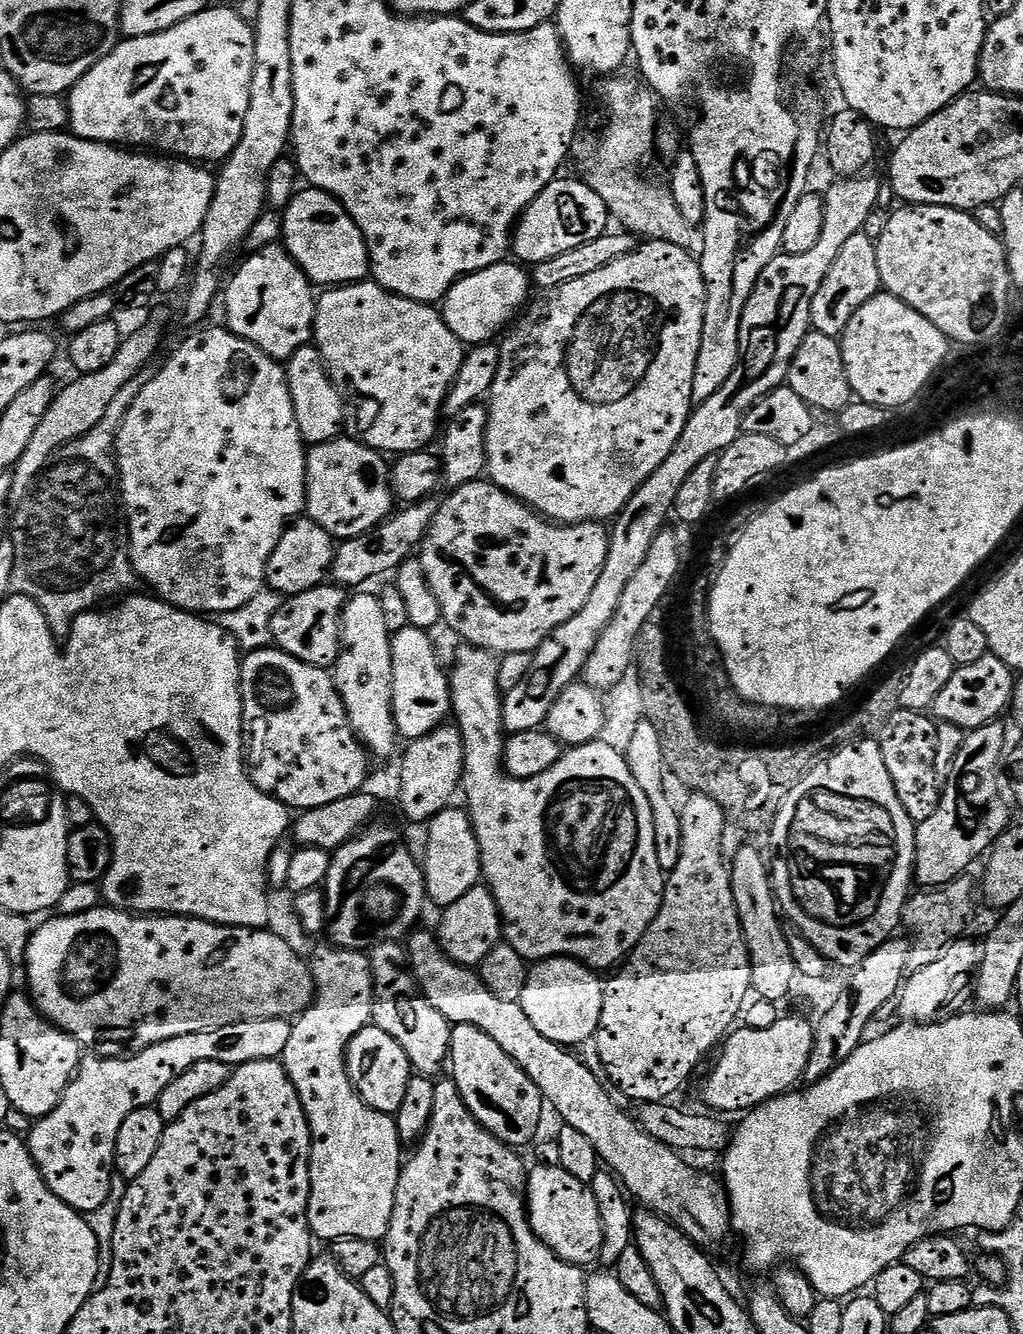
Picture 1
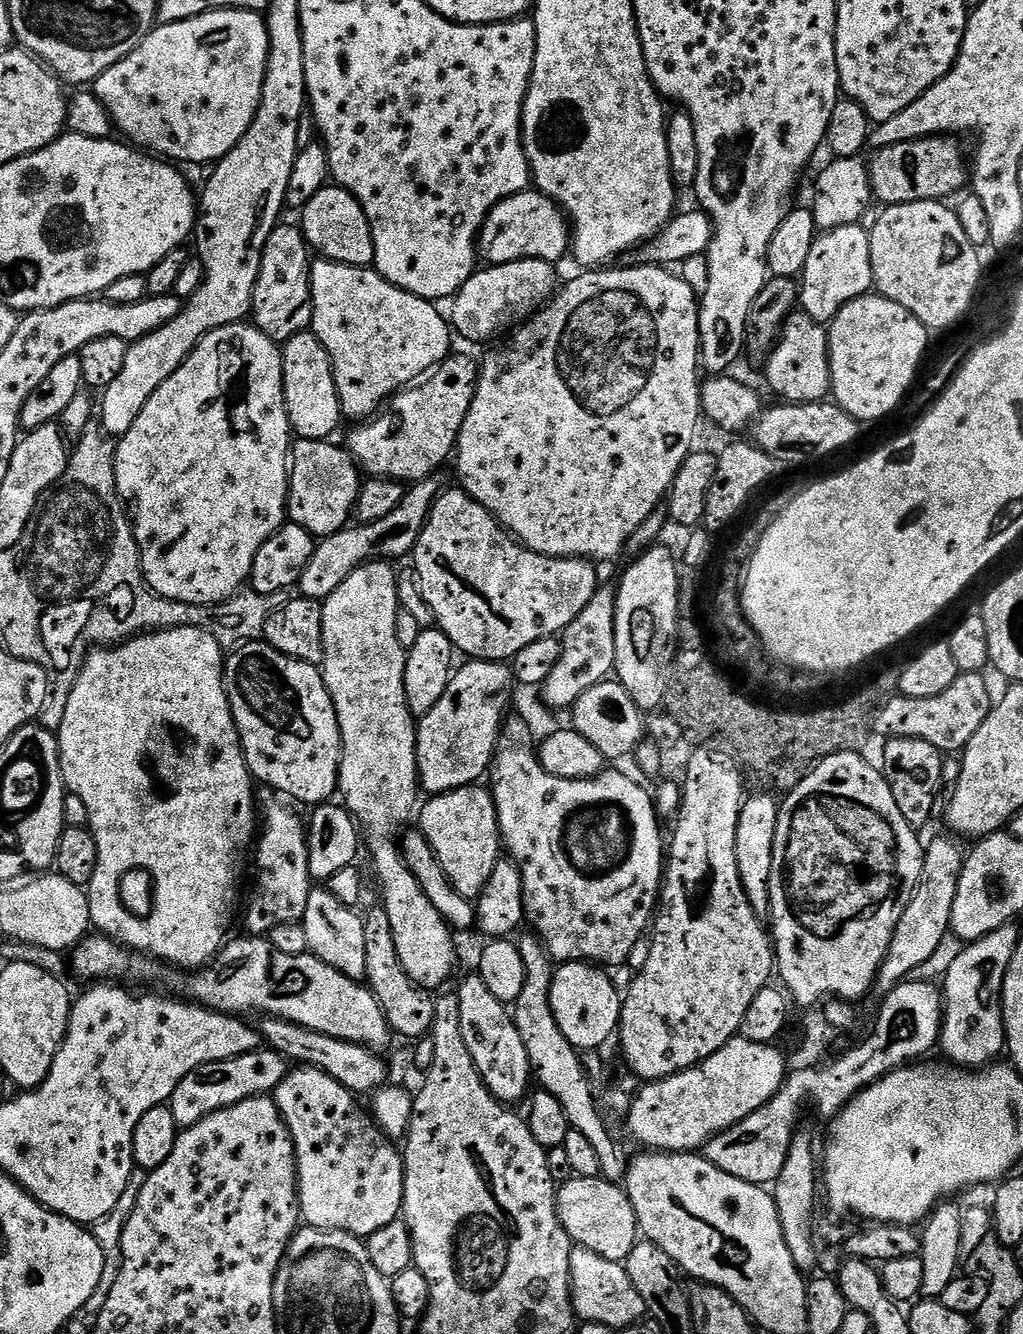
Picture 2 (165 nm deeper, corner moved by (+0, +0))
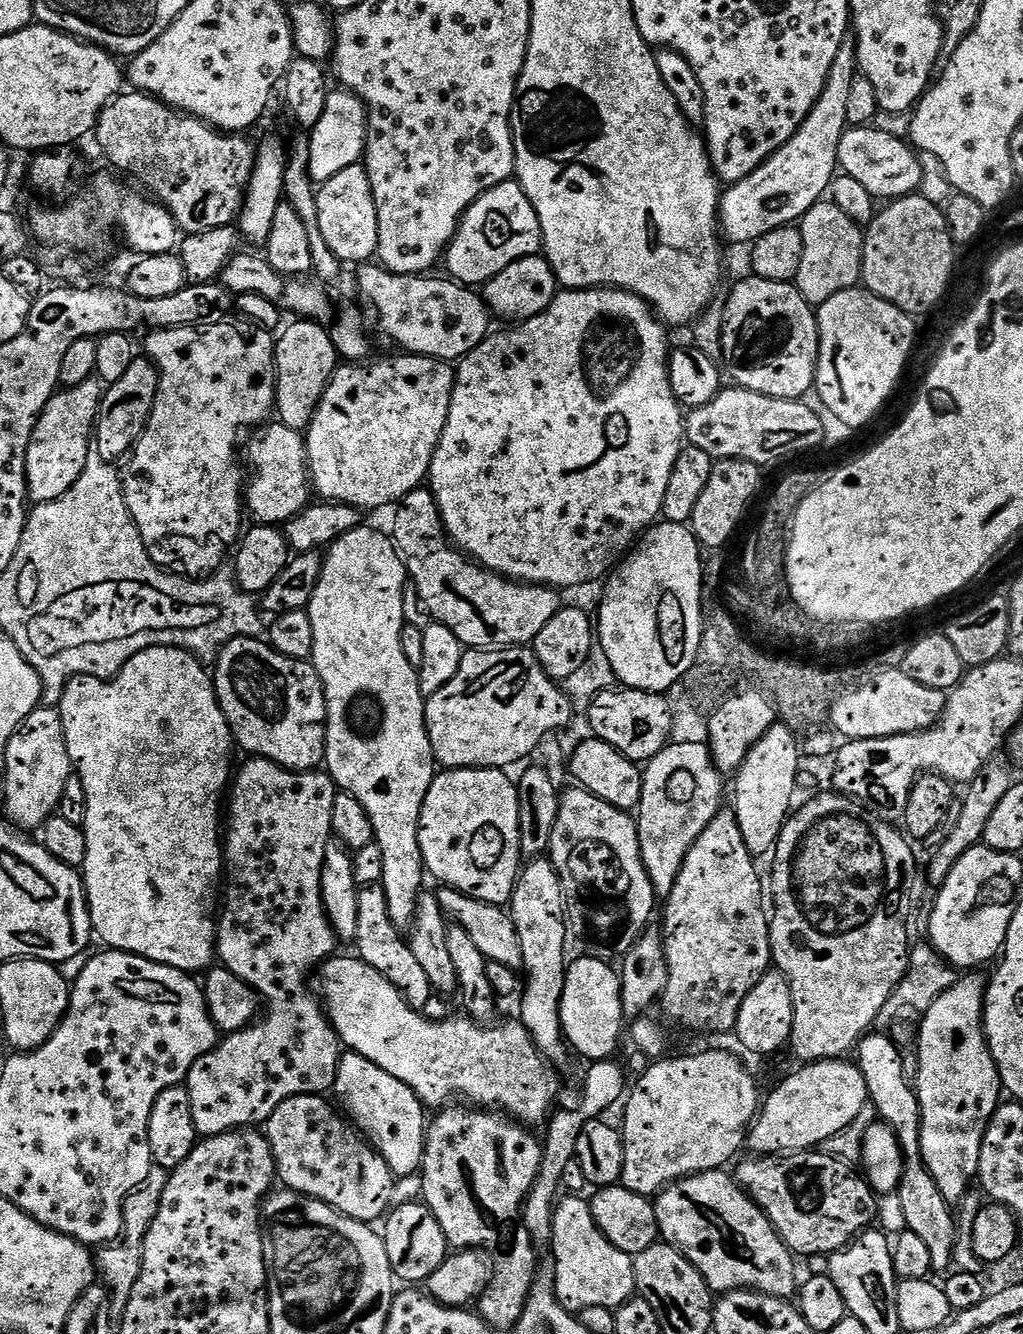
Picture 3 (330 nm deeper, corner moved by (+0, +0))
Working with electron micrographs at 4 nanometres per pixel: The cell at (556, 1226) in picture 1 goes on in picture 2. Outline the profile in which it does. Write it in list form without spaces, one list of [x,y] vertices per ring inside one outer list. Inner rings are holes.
[[[581,1176],[559,1185],[556,1213],[573,1245],[594,1250],[594,1254],[602,1254],[607,1260],[627,1260],[638,1243],[636,1215],[627,1191],[600,1176]]]

